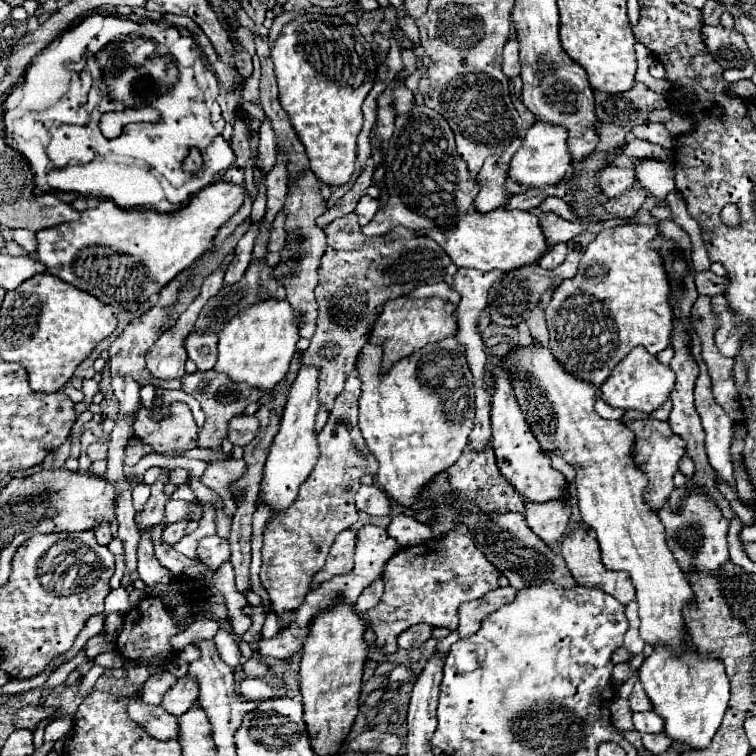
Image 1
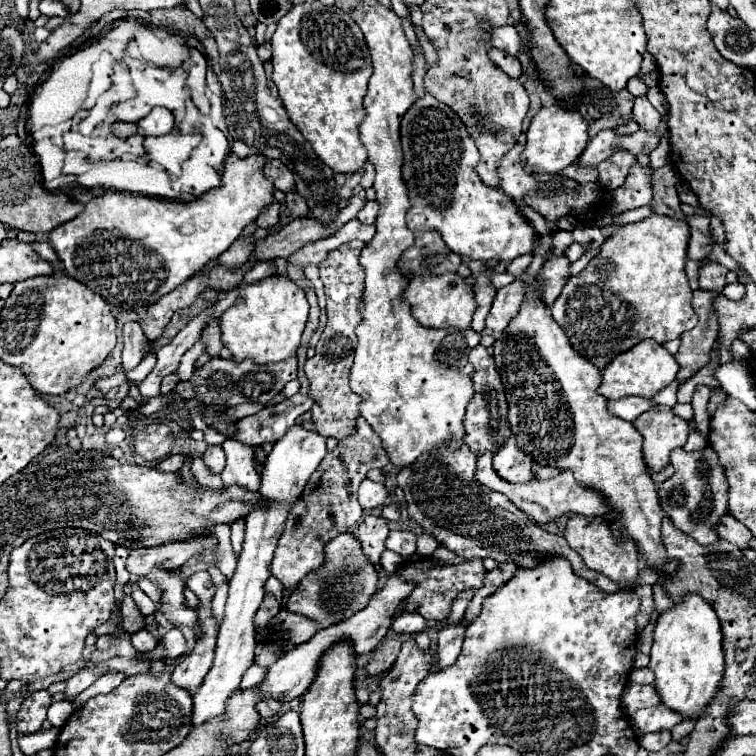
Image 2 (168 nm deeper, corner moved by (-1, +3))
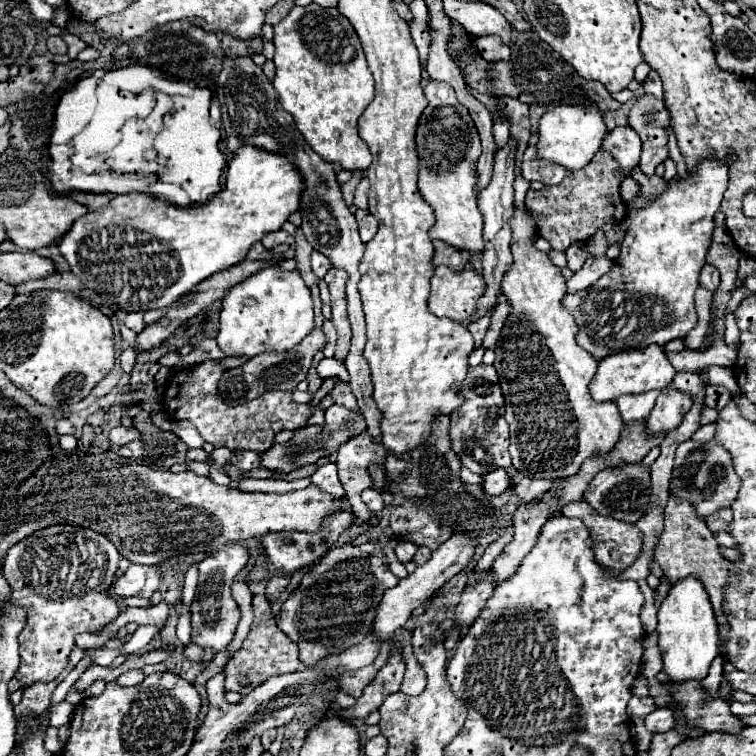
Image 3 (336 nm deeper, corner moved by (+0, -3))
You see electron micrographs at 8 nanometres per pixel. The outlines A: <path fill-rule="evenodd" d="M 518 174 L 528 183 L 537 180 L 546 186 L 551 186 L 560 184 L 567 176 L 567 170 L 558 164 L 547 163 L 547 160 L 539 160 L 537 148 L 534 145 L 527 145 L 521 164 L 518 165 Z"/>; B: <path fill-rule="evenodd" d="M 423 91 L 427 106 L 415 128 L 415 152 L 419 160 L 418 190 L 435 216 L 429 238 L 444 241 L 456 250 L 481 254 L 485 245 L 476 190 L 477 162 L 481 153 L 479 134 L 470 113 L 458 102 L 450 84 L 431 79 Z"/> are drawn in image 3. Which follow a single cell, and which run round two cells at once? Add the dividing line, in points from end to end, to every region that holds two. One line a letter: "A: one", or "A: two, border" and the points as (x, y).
A: one
B: one

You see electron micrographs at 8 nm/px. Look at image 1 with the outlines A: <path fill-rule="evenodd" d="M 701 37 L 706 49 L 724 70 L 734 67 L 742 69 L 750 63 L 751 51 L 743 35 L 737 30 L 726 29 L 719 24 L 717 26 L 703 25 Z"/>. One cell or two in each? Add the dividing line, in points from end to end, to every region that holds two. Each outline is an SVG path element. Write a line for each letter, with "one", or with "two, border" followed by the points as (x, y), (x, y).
A: one

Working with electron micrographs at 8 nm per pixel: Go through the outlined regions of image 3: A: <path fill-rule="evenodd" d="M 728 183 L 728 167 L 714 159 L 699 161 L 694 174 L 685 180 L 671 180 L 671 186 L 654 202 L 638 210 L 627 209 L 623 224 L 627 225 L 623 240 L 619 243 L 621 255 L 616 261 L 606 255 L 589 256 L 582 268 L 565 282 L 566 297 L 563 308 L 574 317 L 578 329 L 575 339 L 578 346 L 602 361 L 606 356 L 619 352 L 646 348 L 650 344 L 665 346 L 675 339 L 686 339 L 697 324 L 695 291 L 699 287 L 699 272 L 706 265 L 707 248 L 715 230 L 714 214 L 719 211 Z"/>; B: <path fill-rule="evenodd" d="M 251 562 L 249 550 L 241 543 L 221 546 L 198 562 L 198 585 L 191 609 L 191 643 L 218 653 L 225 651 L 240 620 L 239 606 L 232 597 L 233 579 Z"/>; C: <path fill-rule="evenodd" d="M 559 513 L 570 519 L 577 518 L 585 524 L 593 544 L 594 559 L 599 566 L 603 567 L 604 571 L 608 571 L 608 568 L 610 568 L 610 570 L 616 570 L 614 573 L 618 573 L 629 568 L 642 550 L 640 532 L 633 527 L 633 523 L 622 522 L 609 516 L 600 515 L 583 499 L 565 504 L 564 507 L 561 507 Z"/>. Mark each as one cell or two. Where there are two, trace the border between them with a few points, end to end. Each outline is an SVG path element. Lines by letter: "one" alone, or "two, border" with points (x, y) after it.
A: two, border (613, 261), (608, 271), (598, 279), (586, 287), (567, 293)
B: one
C: one

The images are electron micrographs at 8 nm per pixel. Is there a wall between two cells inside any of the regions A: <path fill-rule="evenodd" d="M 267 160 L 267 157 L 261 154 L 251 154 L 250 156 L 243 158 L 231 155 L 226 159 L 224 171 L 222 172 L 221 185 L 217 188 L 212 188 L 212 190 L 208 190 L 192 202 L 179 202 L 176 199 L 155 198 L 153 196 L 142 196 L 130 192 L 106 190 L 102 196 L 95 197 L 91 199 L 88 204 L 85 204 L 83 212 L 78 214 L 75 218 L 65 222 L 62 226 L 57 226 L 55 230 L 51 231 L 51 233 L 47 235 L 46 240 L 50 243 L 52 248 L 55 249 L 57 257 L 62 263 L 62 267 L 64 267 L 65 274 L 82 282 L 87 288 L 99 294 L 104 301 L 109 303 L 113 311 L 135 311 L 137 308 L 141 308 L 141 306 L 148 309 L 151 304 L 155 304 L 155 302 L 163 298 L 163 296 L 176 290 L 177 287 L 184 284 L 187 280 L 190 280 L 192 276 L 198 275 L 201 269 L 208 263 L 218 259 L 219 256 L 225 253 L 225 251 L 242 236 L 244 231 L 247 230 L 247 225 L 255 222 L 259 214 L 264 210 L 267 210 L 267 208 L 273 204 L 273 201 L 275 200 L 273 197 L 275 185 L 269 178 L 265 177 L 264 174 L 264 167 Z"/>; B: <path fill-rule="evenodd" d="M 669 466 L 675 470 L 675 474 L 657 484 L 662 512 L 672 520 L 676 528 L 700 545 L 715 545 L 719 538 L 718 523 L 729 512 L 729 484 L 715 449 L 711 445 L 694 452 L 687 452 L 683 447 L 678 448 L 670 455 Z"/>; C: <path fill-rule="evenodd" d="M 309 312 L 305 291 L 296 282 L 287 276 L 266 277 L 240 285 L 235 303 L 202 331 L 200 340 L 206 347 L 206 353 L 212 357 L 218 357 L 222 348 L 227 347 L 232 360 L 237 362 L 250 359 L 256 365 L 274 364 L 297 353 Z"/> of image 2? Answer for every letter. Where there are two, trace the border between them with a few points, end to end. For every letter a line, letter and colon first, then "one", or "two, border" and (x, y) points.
A: one
B: one
C: two, border (219, 319), (219, 339), (224, 346)

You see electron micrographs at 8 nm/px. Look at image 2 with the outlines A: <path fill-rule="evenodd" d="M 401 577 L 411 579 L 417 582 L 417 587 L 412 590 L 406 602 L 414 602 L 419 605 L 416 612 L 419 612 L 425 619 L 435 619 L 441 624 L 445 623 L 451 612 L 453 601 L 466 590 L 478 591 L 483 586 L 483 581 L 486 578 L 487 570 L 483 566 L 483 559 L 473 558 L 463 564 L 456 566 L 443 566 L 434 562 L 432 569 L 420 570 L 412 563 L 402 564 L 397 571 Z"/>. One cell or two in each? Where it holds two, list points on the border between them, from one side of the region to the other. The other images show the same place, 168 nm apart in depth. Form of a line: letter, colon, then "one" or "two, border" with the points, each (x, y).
A: one

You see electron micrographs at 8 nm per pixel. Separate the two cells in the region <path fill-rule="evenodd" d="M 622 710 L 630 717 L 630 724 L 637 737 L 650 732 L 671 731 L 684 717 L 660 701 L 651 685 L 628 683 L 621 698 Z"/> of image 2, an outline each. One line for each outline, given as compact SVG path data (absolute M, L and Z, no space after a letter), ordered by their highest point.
M628 683L621 698L622 710L629 717L642 708L658 706L661 703L662 701L660 701L660 696L656 693L655 687L641 683Z
M661 703L658 706L642 708L634 712L630 717L630 724L637 737L640 738L641 735L650 732L671 731L676 724L683 720L684 717L680 716L679 713L675 713L675 710L671 710L671 708Z

